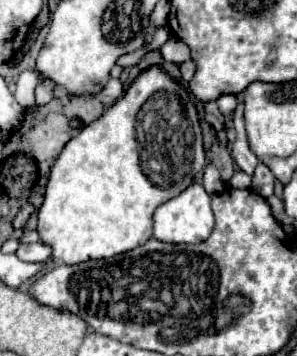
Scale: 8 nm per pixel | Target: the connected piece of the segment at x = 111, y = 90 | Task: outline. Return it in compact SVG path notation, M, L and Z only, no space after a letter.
M112 78L112 80L106 84L106 88L102 90L102 94L104 94L104 96L110 96L110 98L114 98L114 100L118 100L118 98L122 96L122 92L124 92L122 82L120 82L120 80L116 80L116 78Z

